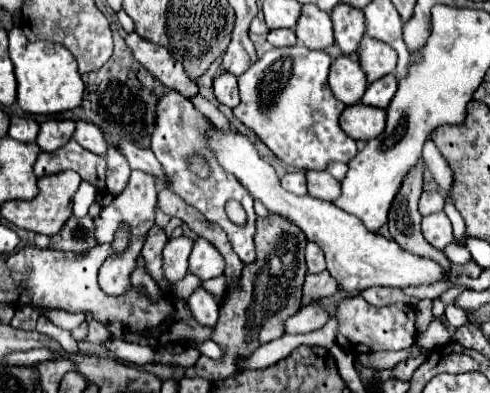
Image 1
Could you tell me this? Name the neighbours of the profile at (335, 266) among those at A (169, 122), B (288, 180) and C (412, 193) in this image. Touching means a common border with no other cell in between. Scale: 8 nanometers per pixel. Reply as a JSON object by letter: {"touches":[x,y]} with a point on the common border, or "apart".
{"A":{"touches":[225,168]},"B":{"touches":[287,190]},"C":{"touches":[417,254]}}

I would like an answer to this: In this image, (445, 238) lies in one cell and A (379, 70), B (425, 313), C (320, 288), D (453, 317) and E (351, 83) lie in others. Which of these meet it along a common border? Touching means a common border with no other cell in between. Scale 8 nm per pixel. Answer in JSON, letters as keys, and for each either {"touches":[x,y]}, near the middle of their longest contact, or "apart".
{"A":"apart","B":"apart","C":"apart","D":"apart","E":"apart"}

